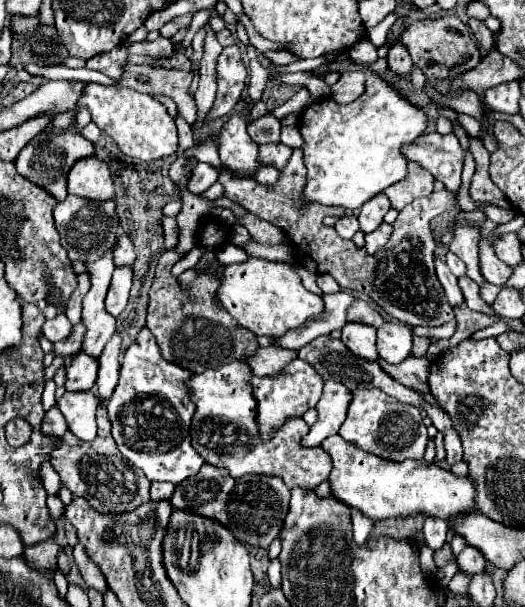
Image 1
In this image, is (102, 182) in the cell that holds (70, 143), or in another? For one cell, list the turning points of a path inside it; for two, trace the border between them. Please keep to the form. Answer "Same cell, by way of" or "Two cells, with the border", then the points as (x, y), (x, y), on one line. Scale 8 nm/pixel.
Two cells, with the border (68, 194), (66, 177), (73, 164), (81, 158), (95, 155)

